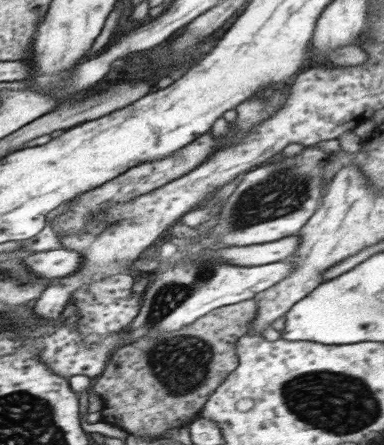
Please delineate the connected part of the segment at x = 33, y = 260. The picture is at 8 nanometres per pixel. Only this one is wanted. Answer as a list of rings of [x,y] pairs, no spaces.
[[[55,248],[50,251],[35,252],[22,259],[22,263],[35,274],[45,279],[65,277],[75,273],[82,265],[82,258],[75,251]]]

